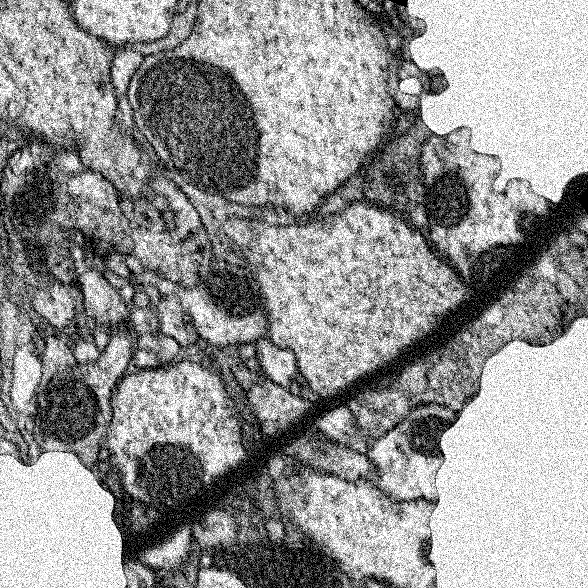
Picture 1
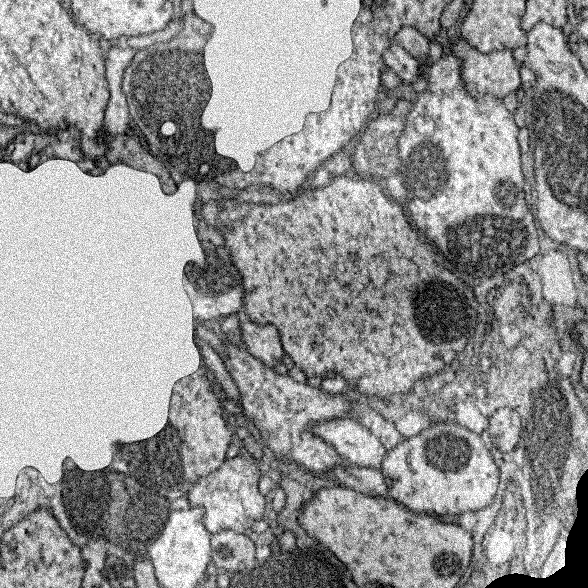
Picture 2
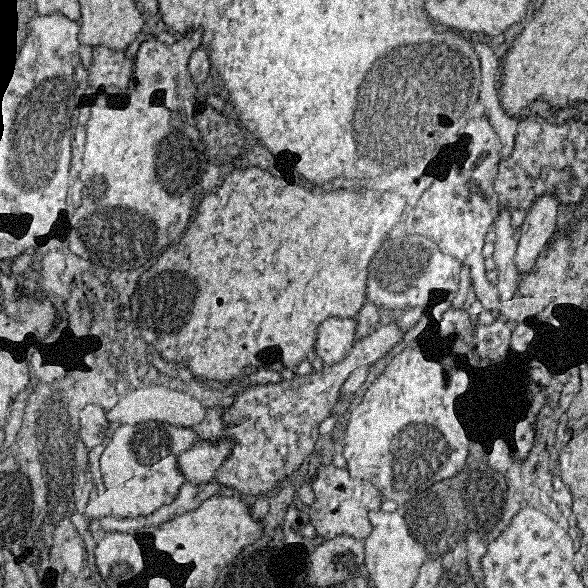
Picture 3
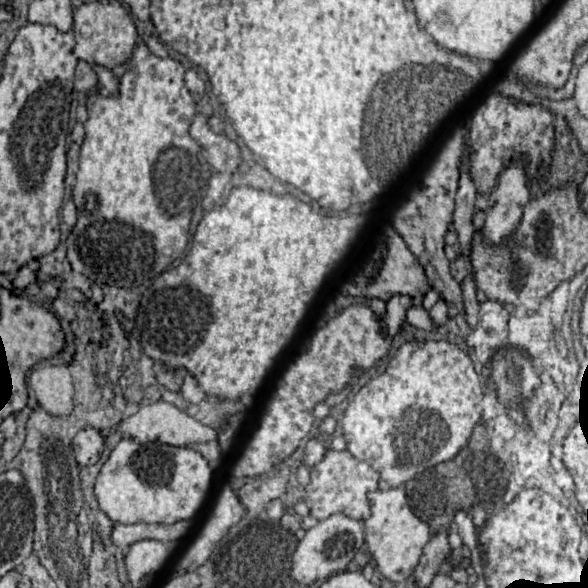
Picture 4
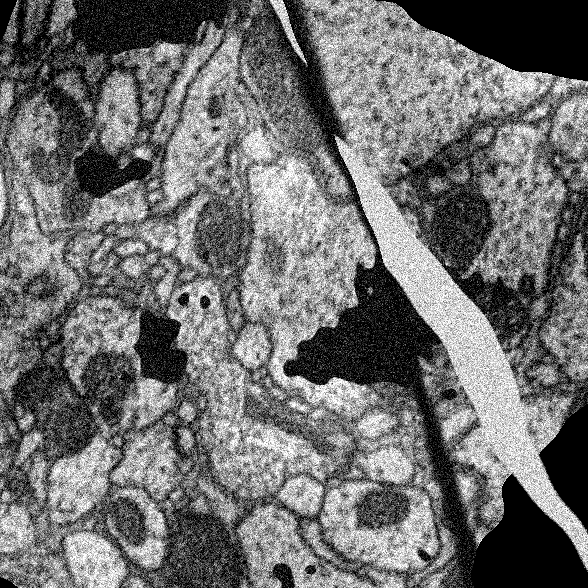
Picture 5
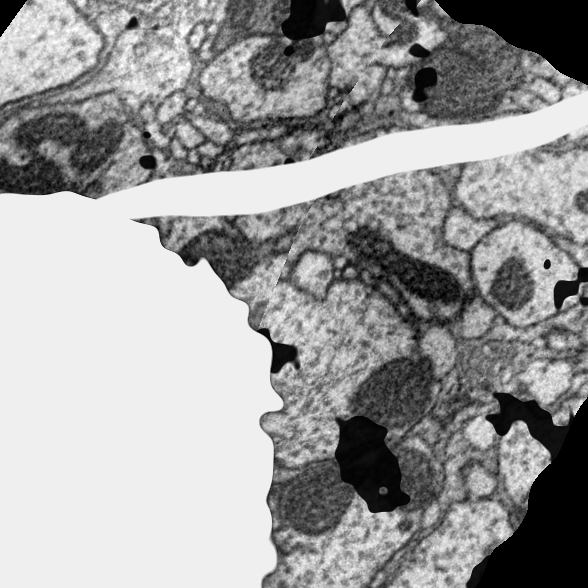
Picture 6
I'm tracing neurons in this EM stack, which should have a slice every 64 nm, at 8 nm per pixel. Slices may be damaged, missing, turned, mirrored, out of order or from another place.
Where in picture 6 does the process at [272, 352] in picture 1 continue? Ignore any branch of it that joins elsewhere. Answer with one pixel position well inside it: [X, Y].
[315, 272]

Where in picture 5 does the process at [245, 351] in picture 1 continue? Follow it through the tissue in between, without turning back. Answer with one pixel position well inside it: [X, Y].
[235, 314]

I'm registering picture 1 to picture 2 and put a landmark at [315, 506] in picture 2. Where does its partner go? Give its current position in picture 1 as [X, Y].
[305, 493]

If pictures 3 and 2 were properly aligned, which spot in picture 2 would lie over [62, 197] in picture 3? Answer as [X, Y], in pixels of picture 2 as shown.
[541, 204]

